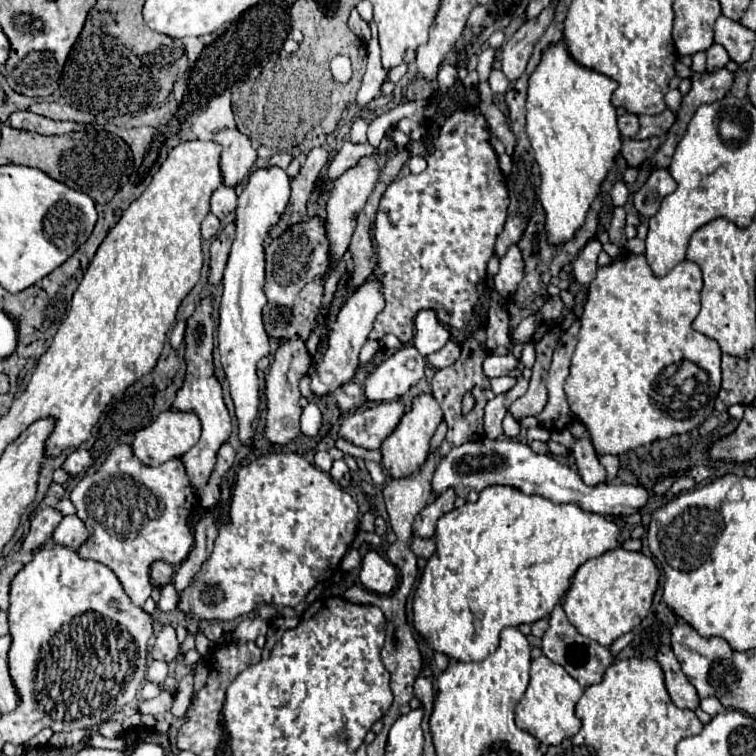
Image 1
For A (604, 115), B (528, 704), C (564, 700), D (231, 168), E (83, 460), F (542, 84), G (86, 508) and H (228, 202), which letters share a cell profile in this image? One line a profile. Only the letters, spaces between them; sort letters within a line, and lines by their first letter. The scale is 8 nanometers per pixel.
A F
B C
D
E
G
H

